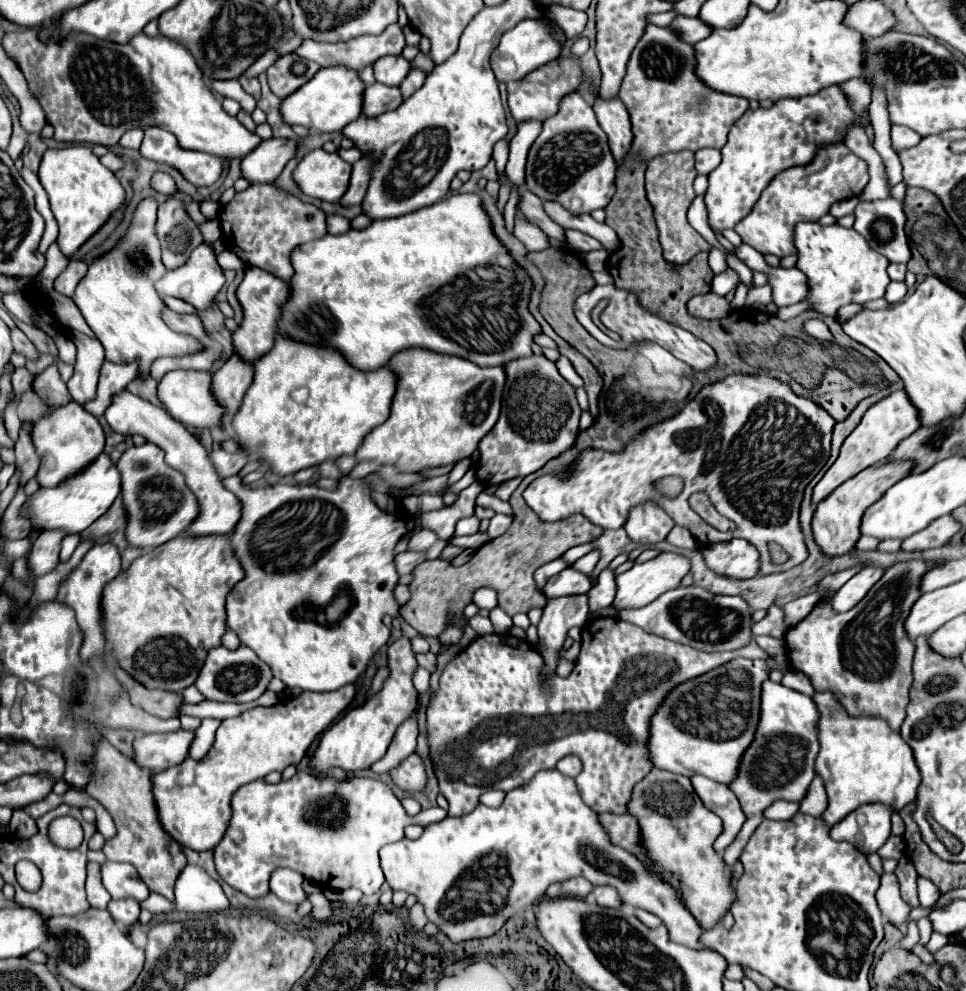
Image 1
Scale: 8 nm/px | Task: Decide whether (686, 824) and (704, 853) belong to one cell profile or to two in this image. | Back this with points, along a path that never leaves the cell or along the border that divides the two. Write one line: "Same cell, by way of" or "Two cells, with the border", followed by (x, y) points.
Same cell, by way of (694, 836)

